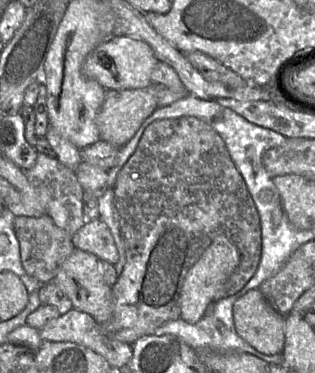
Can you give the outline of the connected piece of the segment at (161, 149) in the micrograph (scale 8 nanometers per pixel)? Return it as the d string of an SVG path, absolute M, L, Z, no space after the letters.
M186 116L175 119L161 119L150 123L146 127L136 150L116 178L114 185L114 205L118 216L121 237L125 247L126 264L121 274L119 274L116 283L112 286L112 297L114 302L113 316L108 323L101 325L103 326L103 331L115 340L132 345L140 337L154 334L155 329L162 324L171 320L176 320L180 317L179 297L186 275L217 236L227 237L238 249L240 259L236 269L217 291L214 302L235 295L241 291L258 268L262 254L263 236L263 224L260 213L242 174L236 167L226 148L223 139L210 124L197 117Z

